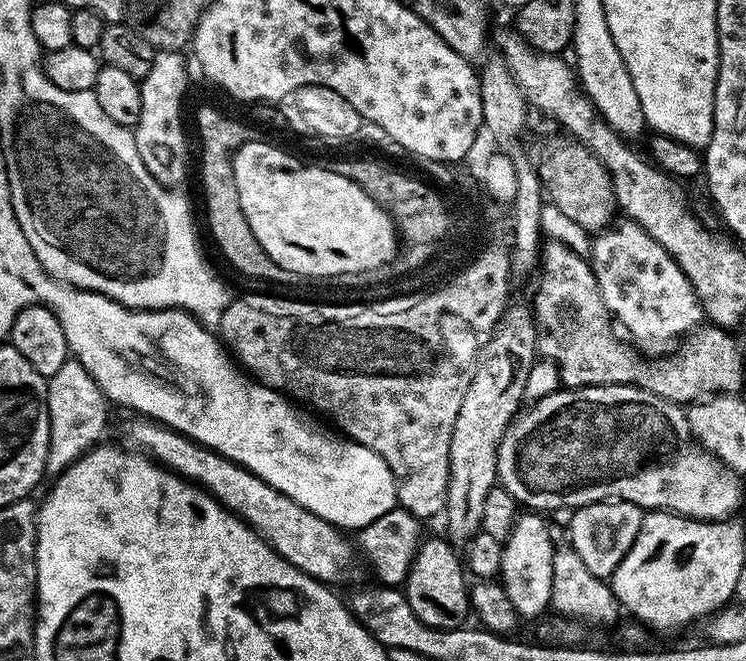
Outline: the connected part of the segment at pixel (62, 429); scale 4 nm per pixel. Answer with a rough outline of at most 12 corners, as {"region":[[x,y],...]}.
{"region":[[75,358],[48,381],[45,473],[105,439],[110,401]]}

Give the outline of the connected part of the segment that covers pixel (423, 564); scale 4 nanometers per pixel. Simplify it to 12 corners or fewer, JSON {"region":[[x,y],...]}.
{"region":[[425,539],[402,585],[431,628],[470,616],[470,580],[447,539]]}

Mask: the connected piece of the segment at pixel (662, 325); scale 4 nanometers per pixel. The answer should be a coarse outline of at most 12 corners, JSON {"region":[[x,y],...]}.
{"region":[[631,222],[591,241],[609,316],[664,354],[705,319],[676,259]]}

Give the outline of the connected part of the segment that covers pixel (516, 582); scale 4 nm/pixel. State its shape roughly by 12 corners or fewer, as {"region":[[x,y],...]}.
{"region":[[536,512],[503,543],[500,581],[519,617],[549,609],[555,543]]}

